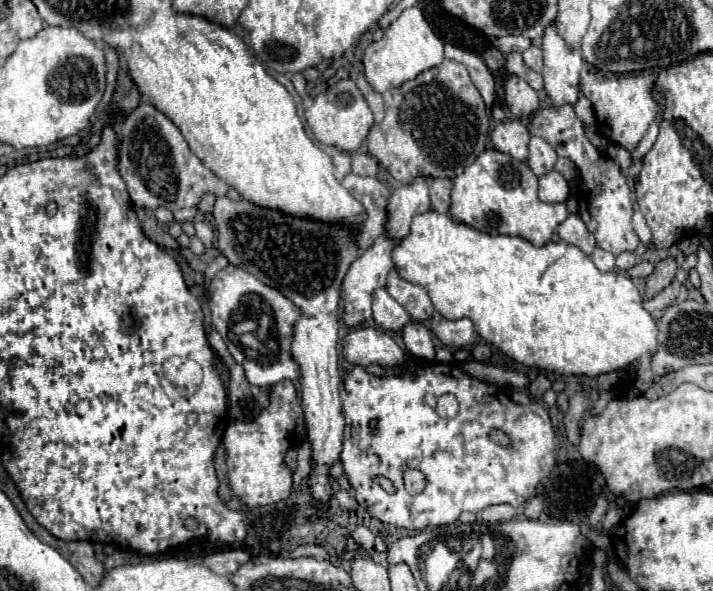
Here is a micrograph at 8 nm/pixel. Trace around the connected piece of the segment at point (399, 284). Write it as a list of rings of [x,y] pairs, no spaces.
[[[392,269],[388,273],[386,291],[410,313],[410,317],[414,321],[426,321],[432,317],[434,307],[432,307],[432,301],[428,297],[426,289],[422,285],[414,285],[414,283],[402,279],[396,269]]]

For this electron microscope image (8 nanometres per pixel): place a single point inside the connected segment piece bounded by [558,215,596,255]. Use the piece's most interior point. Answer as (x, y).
(573, 231)

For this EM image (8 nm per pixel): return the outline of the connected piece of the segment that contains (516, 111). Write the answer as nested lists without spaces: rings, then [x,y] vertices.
[[[512,75],[506,83],[506,105],[514,117],[530,119],[540,107],[540,97],[524,79]]]

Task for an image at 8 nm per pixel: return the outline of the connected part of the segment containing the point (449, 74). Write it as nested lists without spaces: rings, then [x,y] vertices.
[[[444,59],[438,67],[420,73],[400,87],[388,89],[382,97],[386,115],[380,125],[368,131],[368,141],[366,138],[354,153],[370,153],[396,181],[412,183],[416,177],[454,179],[486,149],[490,119],[462,63]]]

